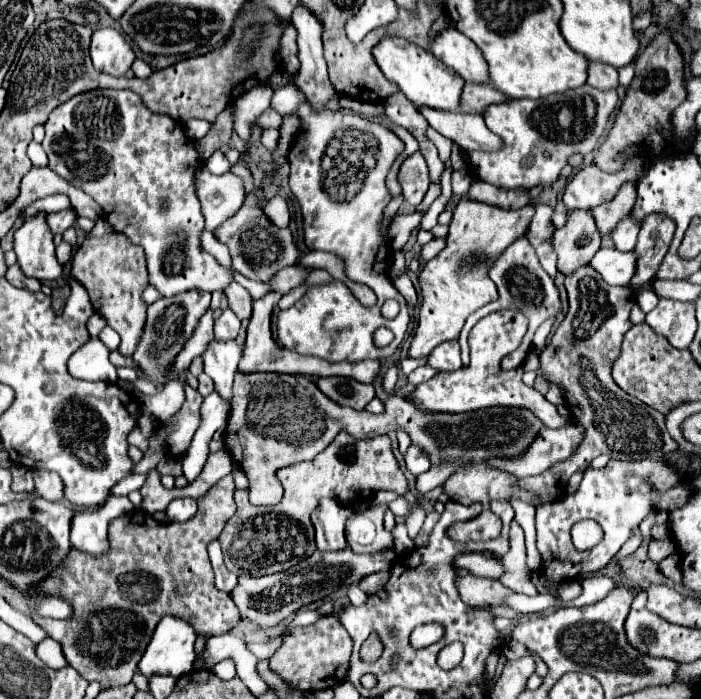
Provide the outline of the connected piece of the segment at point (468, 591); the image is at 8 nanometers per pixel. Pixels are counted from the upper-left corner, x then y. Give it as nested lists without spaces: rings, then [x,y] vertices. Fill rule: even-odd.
[[[456,568],[456,588],[466,606],[502,604],[502,598],[512,594],[512,590],[508,590],[502,582],[494,582],[490,578],[476,578],[464,568]]]

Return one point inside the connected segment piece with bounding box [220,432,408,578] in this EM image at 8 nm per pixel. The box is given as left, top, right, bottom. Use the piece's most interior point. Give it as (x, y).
(350, 470)

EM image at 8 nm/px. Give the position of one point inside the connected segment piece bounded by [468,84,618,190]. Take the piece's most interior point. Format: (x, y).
(573, 123)

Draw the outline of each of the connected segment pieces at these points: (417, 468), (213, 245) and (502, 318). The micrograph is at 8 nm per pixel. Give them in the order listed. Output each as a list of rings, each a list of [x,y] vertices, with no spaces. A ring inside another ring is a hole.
[[[414,444],[410,446],[410,452],[406,454],[406,468],[414,476],[420,476],[430,468],[430,462],[426,460],[426,456],[422,456],[422,448],[414,448]]]
[[[202,230],[202,236],[200,236],[200,244],[202,244],[202,248],[204,248],[206,252],[210,252],[212,256],[216,256],[216,258],[220,260],[220,264],[224,267],[233,270],[231,258],[228,256],[228,252],[226,252],[226,246],[220,244],[218,240],[214,240],[212,236],[214,236],[212,232]]]
[[[498,310],[484,316],[470,332],[470,366],[464,366],[456,372],[438,372],[436,376],[420,384],[416,392],[408,394],[406,398],[414,400],[420,408],[428,408],[428,412],[470,412],[490,408],[494,404],[520,406],[530,408],[548,428],[562,426],[562,418],[558,416],[556,406],[548,402],[538,390],[522,382],[522,370],[502,372],[500,368],[502,358],[518,348],[526,332],[528,318],[518,310]]]

